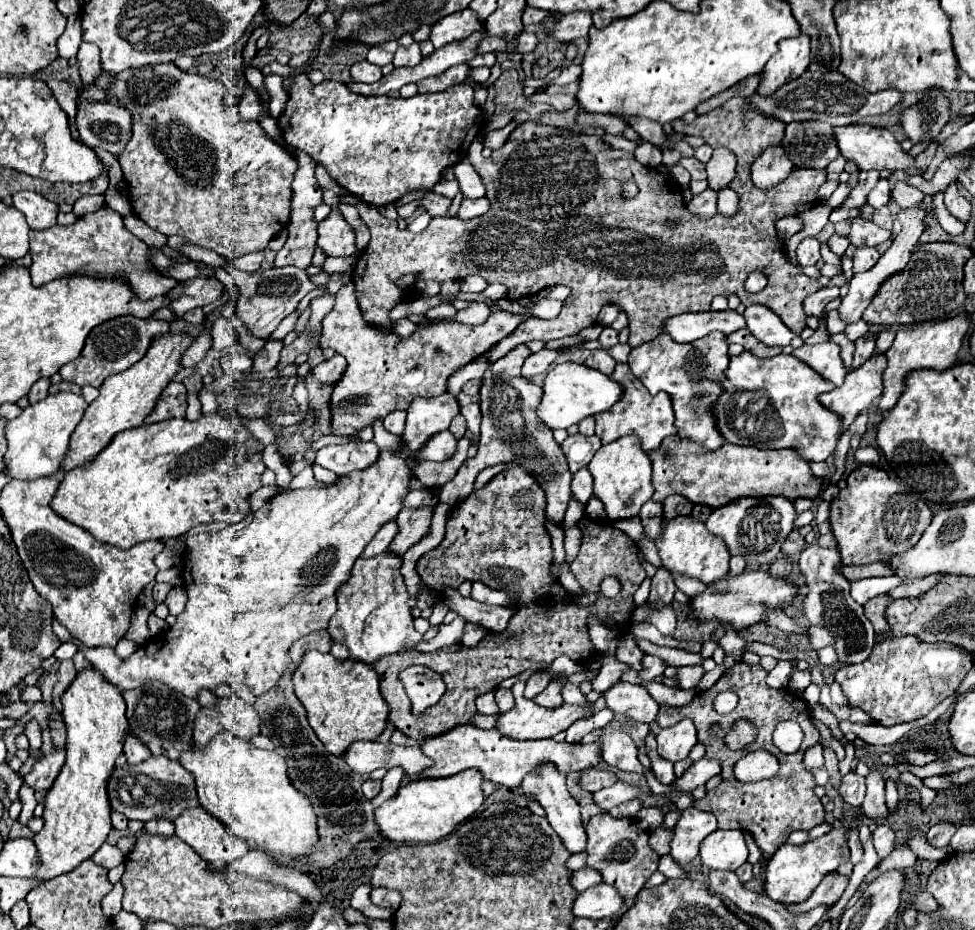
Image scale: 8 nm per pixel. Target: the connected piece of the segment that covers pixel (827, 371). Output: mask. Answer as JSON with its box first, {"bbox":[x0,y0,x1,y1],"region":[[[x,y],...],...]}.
{"bbox":[792,341,846,385],"region":[[[826,341],[822,345],[802,345],[792,351],[794,357],[808,363],[816,373],[820,373],[824,379],[830,379],[834,385],[842,385],[842,379],[846,377],[846,369],[840,359],[840,345]]]}

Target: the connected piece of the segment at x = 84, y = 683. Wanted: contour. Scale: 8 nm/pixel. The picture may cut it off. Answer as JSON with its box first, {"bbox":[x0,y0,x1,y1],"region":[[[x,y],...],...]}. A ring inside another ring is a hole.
{"bbox":[34,669,128,879],"region":[[[94,669],[78,673],[76,681],[62,695],[62,703],[64,723],[68,727],[66,763],[46,795],[46,809],[42,815],[44,829],[34,837],[34,845],[42,859],[42,871],[36,875],[40,879],[52,879],[76,869],[106,841],[112,831],[112,807],[106,787],[116,759],[122,755],[128,733],[126,707],[120,691],[110,687]]]}

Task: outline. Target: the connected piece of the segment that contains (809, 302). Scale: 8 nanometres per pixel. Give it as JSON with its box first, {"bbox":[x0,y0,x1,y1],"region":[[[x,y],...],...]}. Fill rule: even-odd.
{"bbox":[804,287,840,315],"region":[[[826,287],[826,289],[820,289],[816,291],[814,295],[810,295],[806,301],[804,301],[804,311],[806,315],[820,315],[826,307],[828,301],[836,299],[840,295],[840,287]]]}

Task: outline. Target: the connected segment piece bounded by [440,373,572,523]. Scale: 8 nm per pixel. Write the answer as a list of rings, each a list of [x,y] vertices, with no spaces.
[[[486,373],[486,377],[482,379],[482,391],[480,391],[482,439],[480,439],[478,453],[476,457],[466,459],[458,469],[456,477],[440,489],[440,503],[456,505],[462,499],[466,499],[470,495],[476,475],[484,467],[518,465],[526,469],[546,493],[546,517],[554,523],[560,523],[564,519],[568,499],[570,499],[572,473],[568,471],[566,457],[560,445],[554,441],[552,431],[536,415],[536,409],[542,403],[542,387],[538,389],[536,387],[538,385],[528,383],[524,377],[506,377],[506,375],[490,377],[490,373]]]

